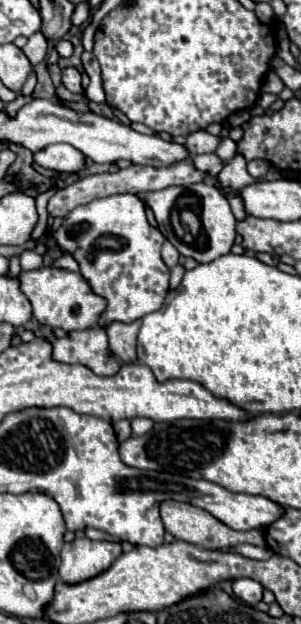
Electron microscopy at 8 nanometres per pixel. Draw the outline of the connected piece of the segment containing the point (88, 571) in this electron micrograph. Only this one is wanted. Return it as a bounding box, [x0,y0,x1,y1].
[59,537,121,585]

